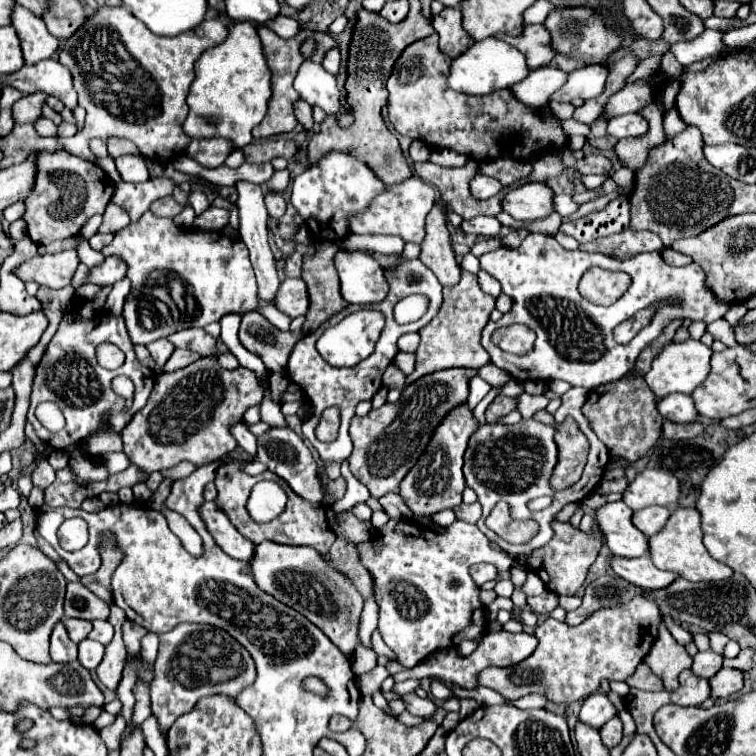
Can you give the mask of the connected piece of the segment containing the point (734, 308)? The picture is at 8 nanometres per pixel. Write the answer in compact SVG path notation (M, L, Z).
M734 304L728 310L728 313L724 318L730 323L731 326L735 326L739 320L741 320L746 314L747 309L742 304Z

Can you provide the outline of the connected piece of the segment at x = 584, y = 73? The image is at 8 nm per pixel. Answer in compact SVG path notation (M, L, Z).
M590 65L590 67L584 67L584 69L576 69L570 73L566 85L554 93L552 101L572 101L576 97L580 99L594 99L594 97L600 97L606 89L606 81L608 81L608 67L606 65Z

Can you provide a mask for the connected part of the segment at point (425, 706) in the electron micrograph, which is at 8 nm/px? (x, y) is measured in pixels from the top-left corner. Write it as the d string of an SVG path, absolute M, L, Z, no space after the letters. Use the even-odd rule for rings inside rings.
M408 693L408 695L404 695L404 703L406 703L406 707L408 707L410 713L420 715L420 717L426 717L426 719L432 717L432 715L436 713L436 709L438 709L438 705L436 705L430 697L422 699L422 697L418 697L416 693Z

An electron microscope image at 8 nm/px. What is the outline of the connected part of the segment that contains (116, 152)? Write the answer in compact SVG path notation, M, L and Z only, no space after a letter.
M110 139L108 141L108 147L110 147L110 153L114 155L114 157L120 157L122 153L138 153L138 149L136 149L136 145L132 145L128 139Z

